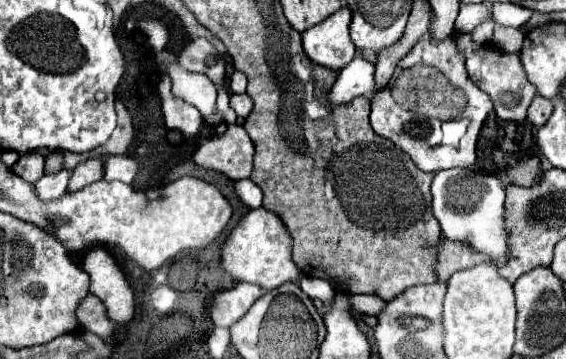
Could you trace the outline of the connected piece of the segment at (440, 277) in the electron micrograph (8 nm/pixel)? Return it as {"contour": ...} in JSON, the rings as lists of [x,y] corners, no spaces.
{"contour":[[[440,237],[436,245],[436,265],[434,265],[436,281],[448,283],[454,271],[462,271],[462,269],[470,269],[480,263],[486,263],[486,259],[488,255],[476,251],[468,243],[462,243],[462,241],[458,243],[458,241]]]}

